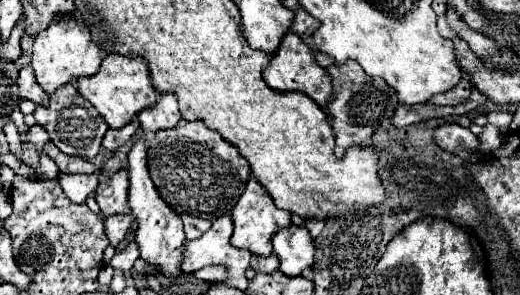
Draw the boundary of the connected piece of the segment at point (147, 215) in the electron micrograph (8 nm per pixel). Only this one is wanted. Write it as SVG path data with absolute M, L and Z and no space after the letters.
M138 139L128 153L128 175L130 175L130 189L128 189L128 205L132 215L138 221L136 243L140 247L140 257L158 267L164 275L180 275L180 261L182 261L182 243L184 243L184 227L180 215L170 209L164 199L160 197L158 189L152 185L148 165L146 165L146 139Z

